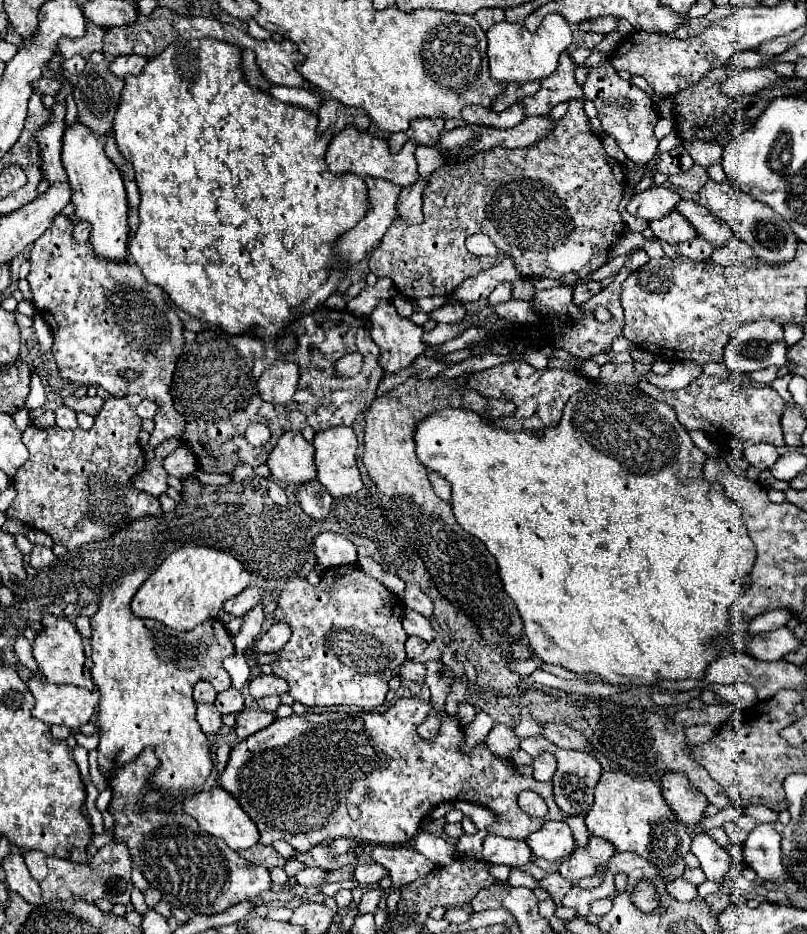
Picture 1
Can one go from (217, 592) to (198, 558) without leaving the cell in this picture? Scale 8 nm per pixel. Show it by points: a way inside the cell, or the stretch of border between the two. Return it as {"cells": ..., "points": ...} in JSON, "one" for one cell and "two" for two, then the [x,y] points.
{"cells":"one","points":[[214,575]]}

